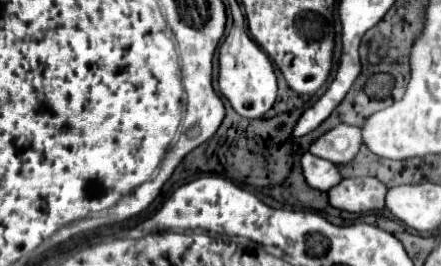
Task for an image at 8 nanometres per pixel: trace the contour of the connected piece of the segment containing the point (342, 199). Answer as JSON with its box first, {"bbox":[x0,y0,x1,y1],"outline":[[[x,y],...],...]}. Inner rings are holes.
{"bbox":[327,177,387,213],"outline":[[[375,177],[341,179],[327,191],[329,205],[351,213],[369,213],[383,209],[383,193],[387,187]]]}

